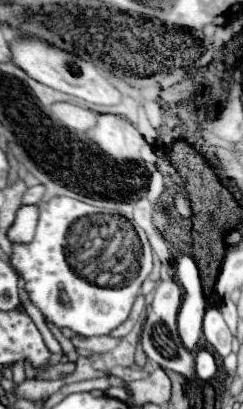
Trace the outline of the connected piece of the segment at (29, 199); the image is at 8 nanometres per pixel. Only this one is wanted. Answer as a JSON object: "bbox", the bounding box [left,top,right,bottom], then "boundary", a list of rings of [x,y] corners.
{"bbox":[23,184,45,204],"boundary":[[[37,184],[37,186],[31,186],[25,196],[23,196],[23,204],[39,204],[41,198],[45,194],[45,186],[43,184]]]}

